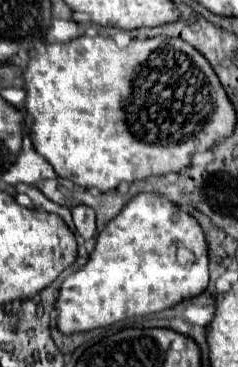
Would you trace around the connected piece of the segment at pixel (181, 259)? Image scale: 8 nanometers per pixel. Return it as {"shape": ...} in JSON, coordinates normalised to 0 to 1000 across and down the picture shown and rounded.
{"shape":[[[601,523],[550,540],[542,556],[508,572],[508,583],[492,583],[408,643],[408,665],[391,692],[374,698],[374,714],[265,768],[239,817],[248,839],[239,888],[265,910],[441,894],[525,866],[618,861],[702,845],[794,807],[811,812],[853,801],[870,790],[870,774],[878,774],[878,665],[845,610],[693,534]]]}

